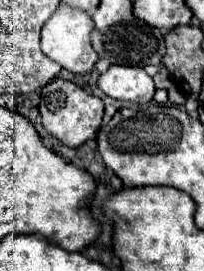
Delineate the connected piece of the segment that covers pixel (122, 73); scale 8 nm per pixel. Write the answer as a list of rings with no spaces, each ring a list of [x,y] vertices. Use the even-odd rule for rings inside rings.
[[[111,65],[105,73],[101,73],[99,89],[113,99],[129,103],[149,103],[155,93],[153,79],[145,73],[145,69],[127,65]]]

